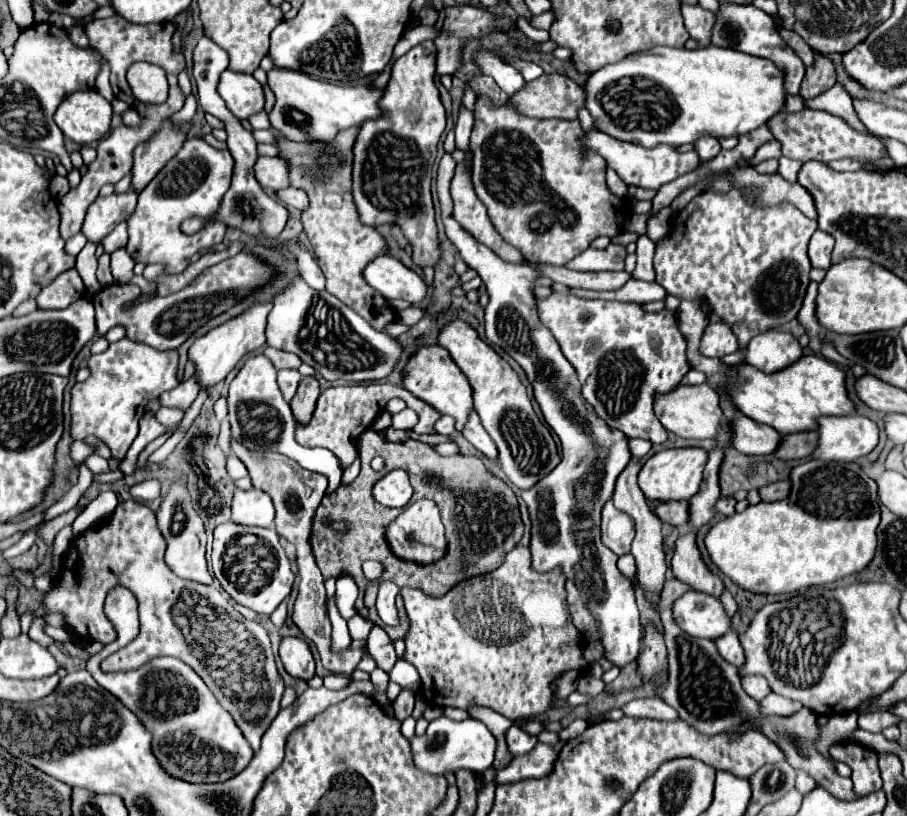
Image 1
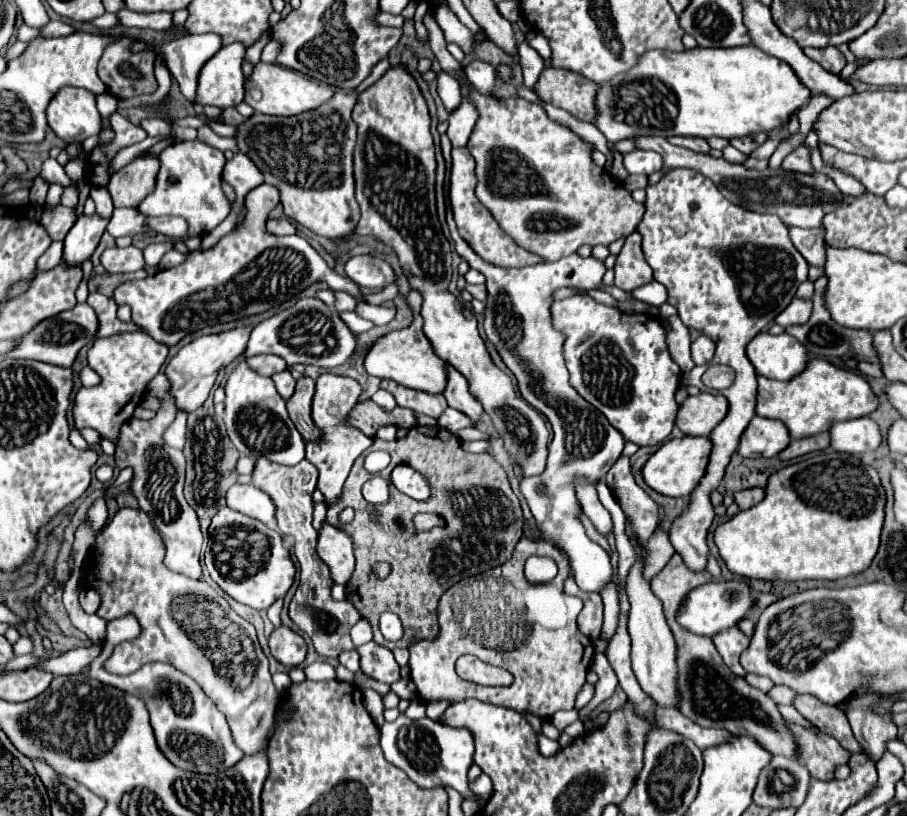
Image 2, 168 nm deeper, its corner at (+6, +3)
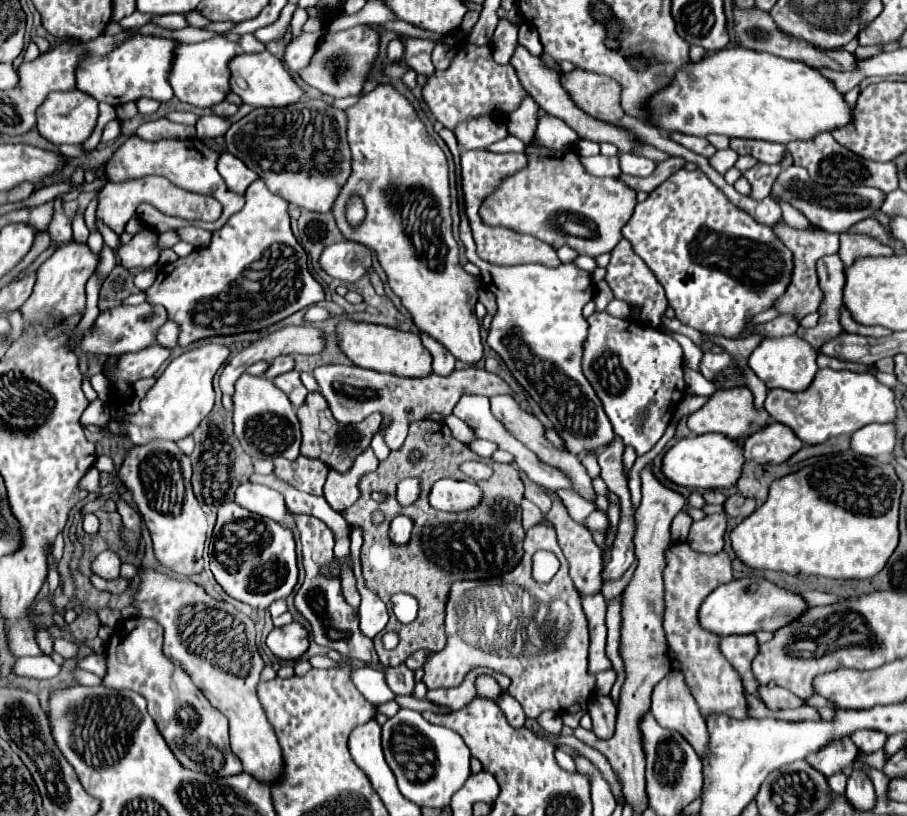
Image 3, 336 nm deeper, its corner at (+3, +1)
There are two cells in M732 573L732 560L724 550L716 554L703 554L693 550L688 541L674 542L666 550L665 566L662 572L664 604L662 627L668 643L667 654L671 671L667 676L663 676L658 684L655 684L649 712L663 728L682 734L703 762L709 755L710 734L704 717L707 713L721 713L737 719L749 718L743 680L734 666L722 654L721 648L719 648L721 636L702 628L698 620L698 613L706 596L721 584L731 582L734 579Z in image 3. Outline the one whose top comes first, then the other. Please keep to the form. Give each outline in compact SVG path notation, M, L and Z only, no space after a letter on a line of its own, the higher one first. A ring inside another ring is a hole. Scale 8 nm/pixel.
M678 541L667 548L663 577L663 622L667 654L671 669L680 671L687 688L703 716L721 713L737 719L749 718L744 697L745 688L738 671L730 664L721 648L721 636L702 628L698 613L706 596L721 584L734 579L732 560L724 550L716 554L703 554L693 550L688 541Z
M671 669L667 676L663 676L662 680L655 684L651 695L649 712L663 728L682 734L683 738L694 748L700 760L705 761L707 755L709 755L709 730L705 717L701 714L698 704L692 696L690 688L687 688L686 681L683 680L680 671Z

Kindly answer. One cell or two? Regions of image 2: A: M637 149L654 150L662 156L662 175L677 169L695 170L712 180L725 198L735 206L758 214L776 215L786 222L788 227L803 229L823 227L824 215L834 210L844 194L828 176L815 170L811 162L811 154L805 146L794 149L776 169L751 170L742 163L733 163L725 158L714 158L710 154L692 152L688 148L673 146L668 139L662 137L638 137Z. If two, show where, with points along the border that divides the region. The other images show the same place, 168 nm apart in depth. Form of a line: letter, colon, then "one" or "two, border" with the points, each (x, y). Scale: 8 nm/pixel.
A: two, border (780, 167), (792, 172), (807, 174), (816, 172)

